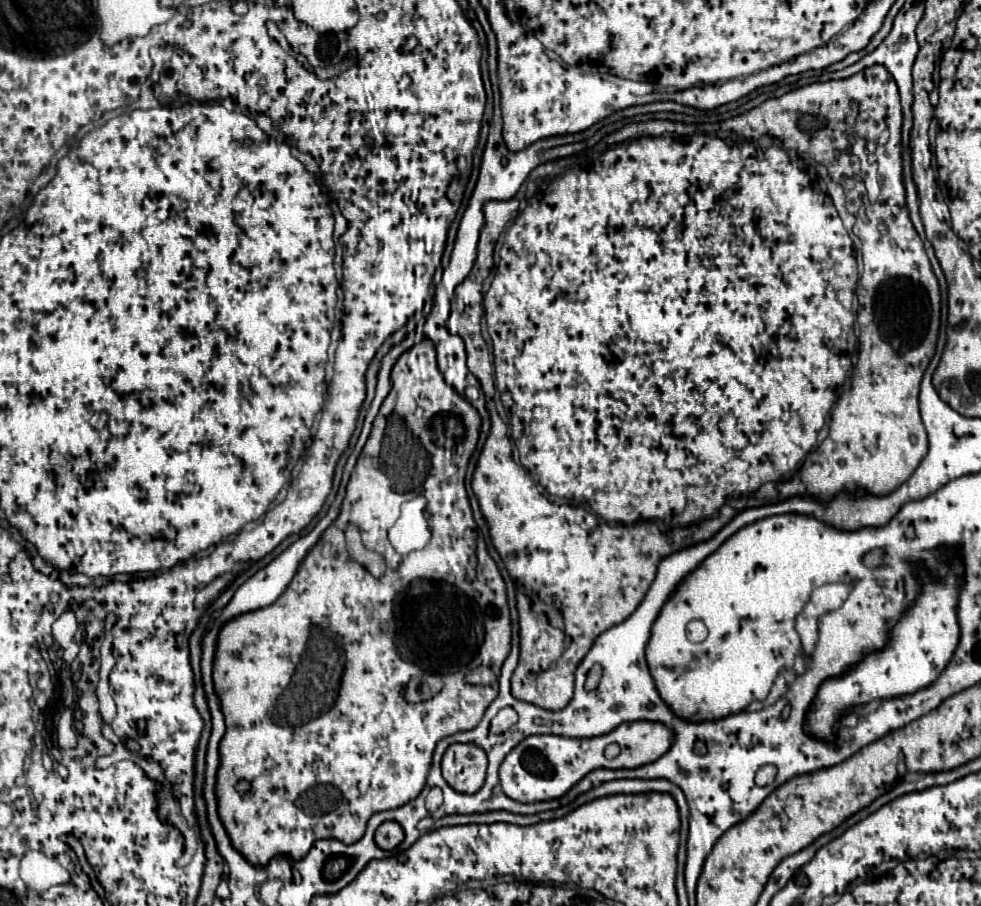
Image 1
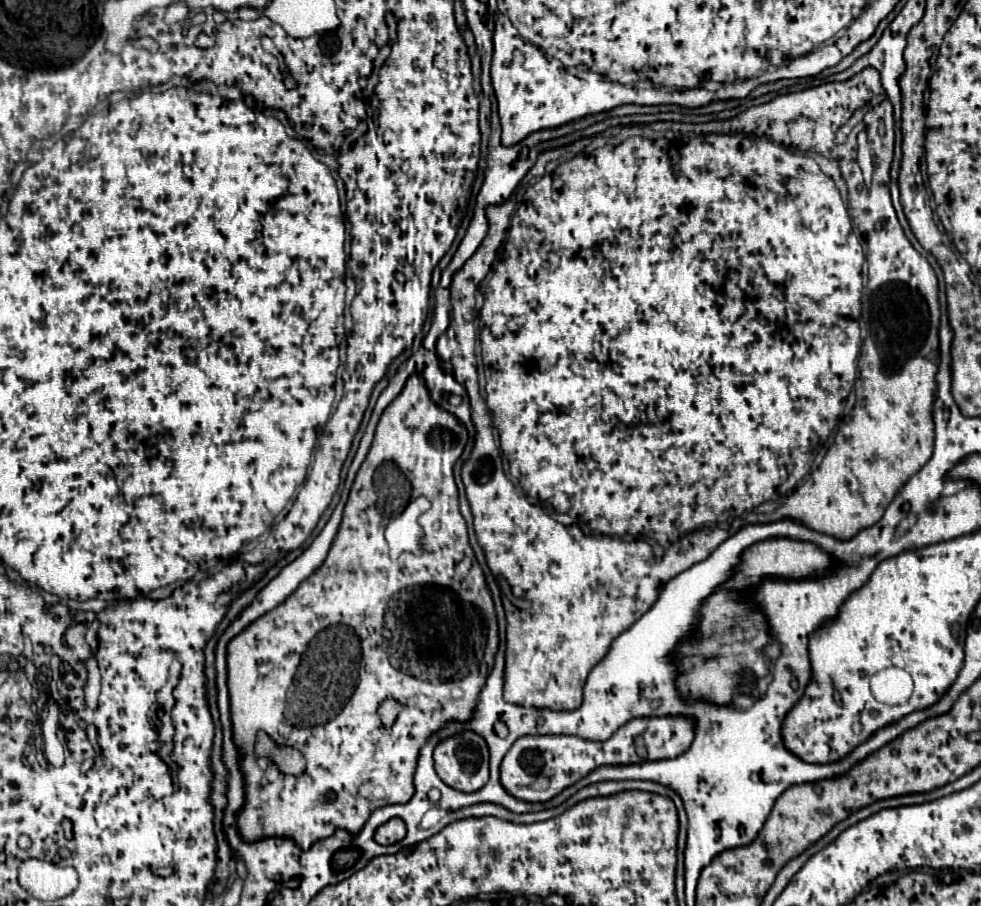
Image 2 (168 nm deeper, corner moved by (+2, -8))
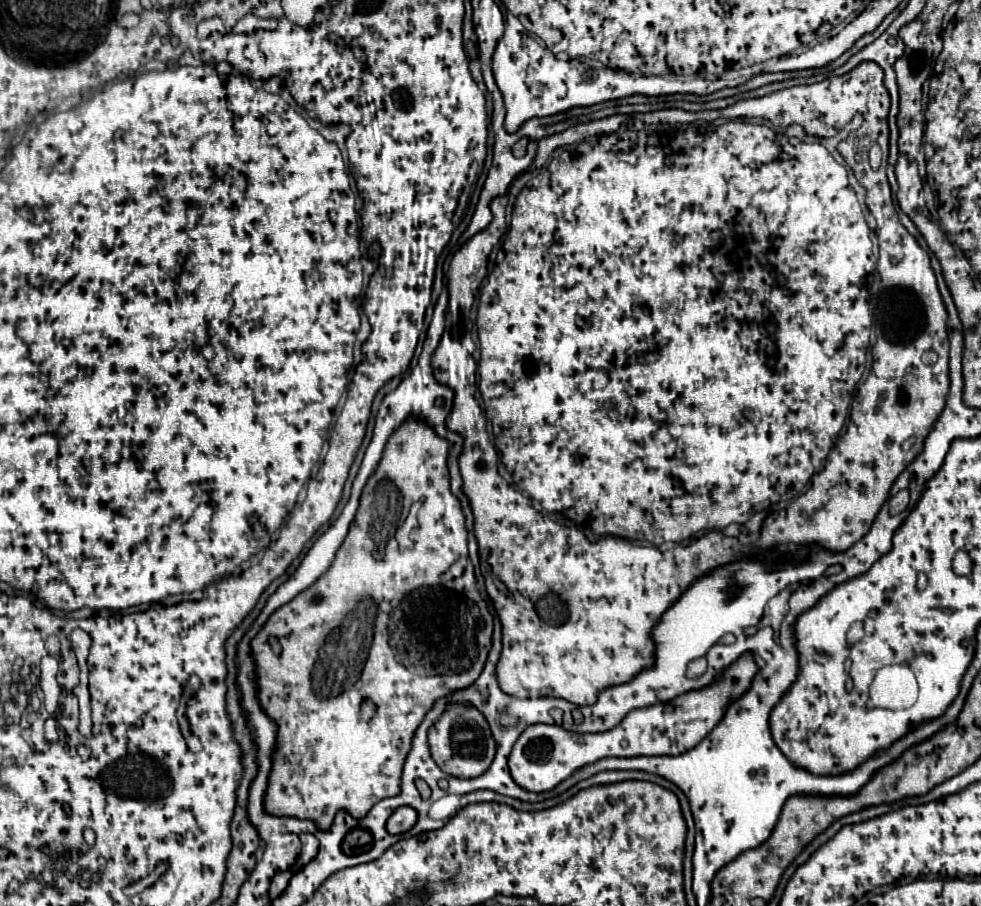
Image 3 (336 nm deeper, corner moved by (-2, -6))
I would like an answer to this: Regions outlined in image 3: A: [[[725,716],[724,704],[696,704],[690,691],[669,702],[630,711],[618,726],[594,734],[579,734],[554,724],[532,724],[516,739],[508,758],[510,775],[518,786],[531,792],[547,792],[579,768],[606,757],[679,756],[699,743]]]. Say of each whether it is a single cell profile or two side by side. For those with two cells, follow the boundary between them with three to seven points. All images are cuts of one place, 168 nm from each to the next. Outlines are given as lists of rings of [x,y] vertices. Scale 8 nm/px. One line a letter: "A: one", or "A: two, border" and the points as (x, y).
A: one

